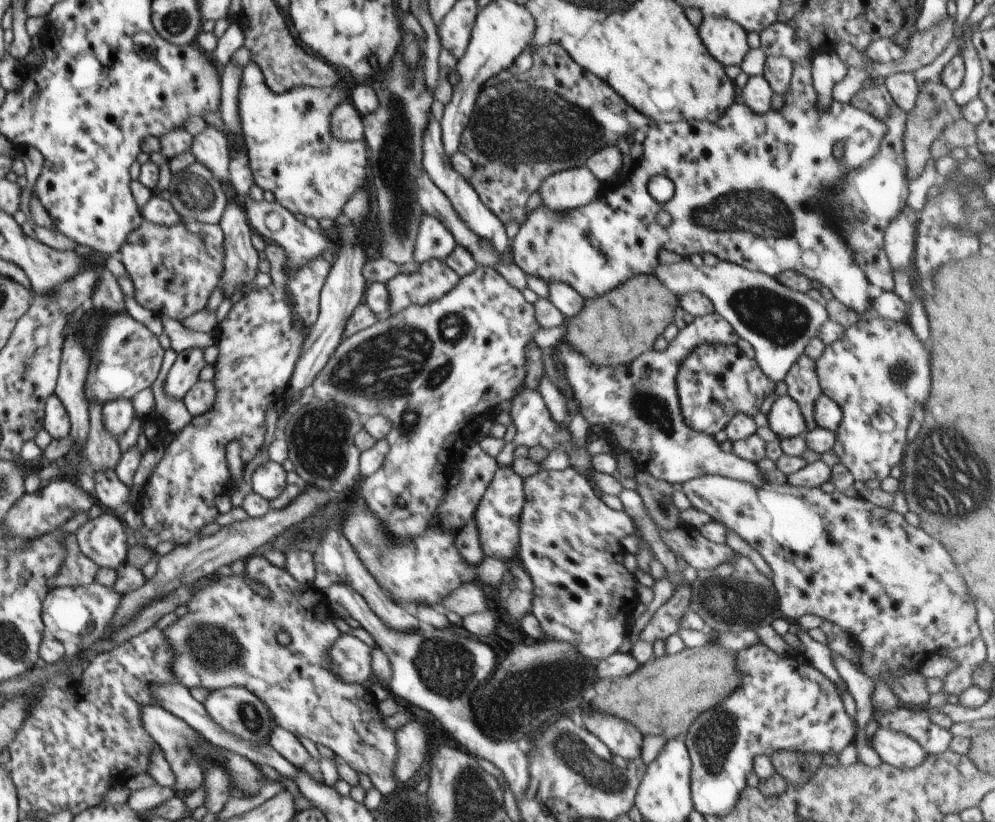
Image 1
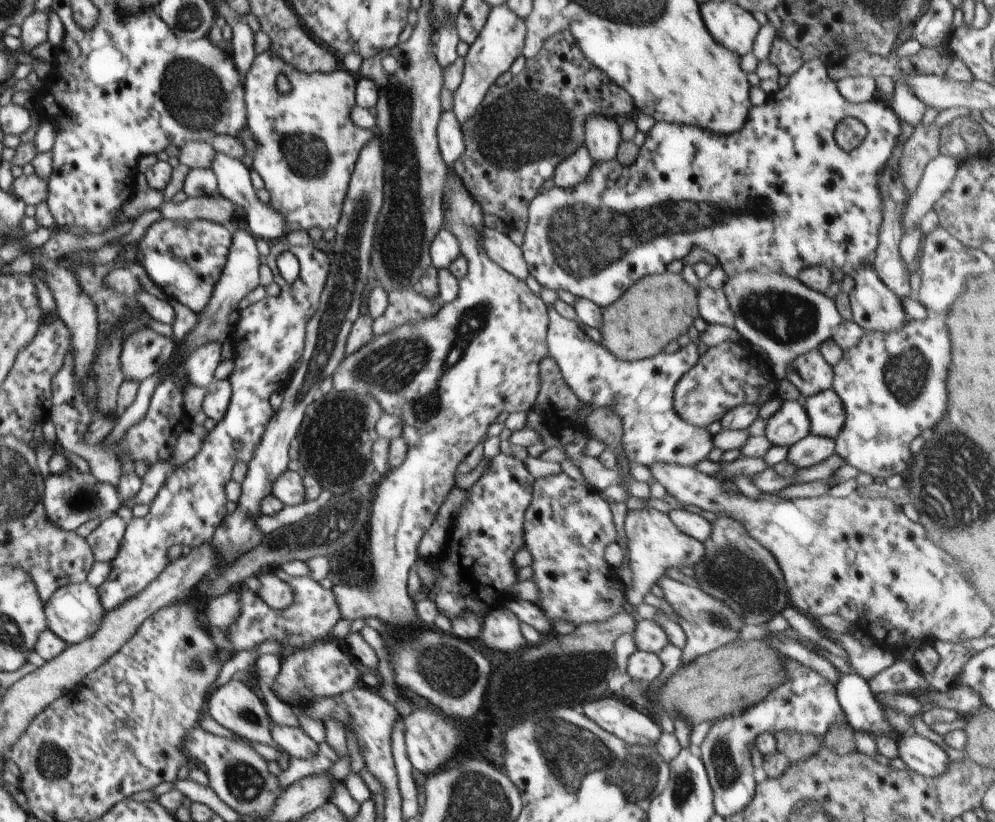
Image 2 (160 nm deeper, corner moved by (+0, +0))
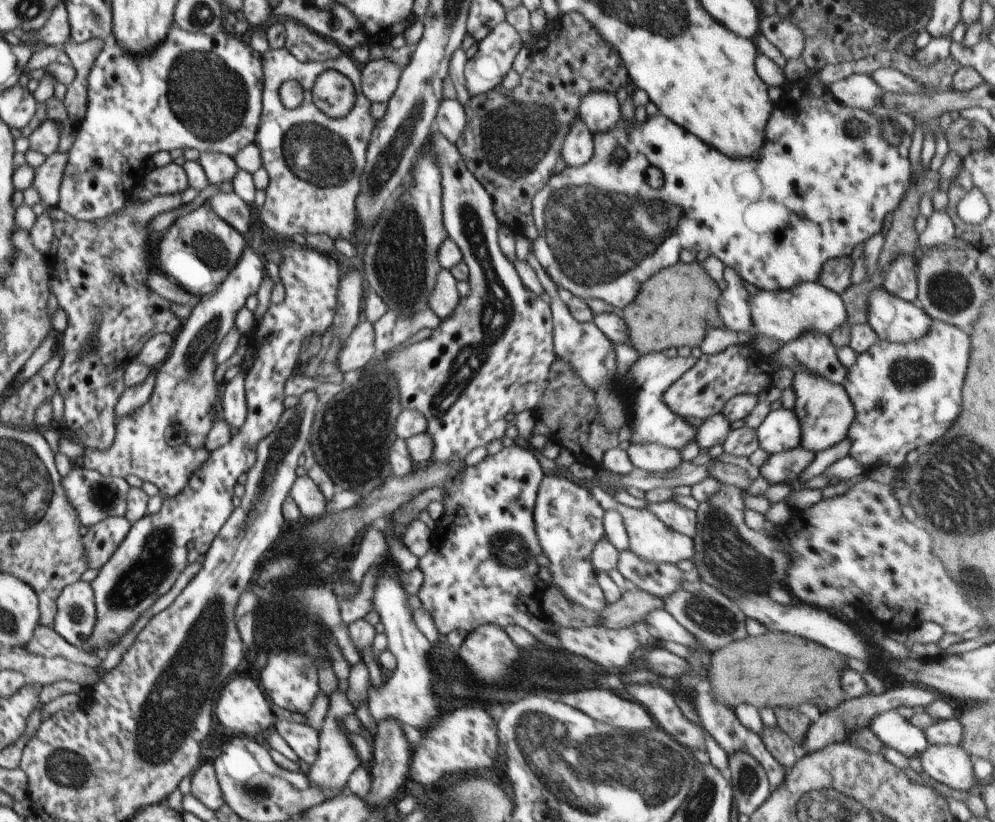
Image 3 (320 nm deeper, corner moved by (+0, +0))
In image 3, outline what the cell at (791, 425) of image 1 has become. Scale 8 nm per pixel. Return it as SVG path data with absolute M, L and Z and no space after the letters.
M784 407L771 409L757 429L759 448L769 454L783 453L799 445L801 428L796 414Z

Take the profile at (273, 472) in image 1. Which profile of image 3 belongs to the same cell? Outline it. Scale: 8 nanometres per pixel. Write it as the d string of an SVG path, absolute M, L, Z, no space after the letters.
M308 475L296 479L289 495L296 501L304 521L316 520L328 513L327 498Z

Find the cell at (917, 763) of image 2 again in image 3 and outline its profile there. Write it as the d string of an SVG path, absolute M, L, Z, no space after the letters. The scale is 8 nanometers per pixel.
M930 745L921 755L922 766L934 780L954 790L976 792L974 759L959 745Z

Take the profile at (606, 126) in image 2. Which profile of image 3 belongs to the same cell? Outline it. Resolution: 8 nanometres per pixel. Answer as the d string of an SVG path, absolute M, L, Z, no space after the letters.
M610 91L589 92L580 101L578 114L593 134L607 131L621 117L616 93Z

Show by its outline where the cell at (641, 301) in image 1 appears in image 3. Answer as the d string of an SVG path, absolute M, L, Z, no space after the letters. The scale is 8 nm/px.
M676 262L652 276L628 306L620 310L620 316L627 324L630 346L641 355L666 350L674 346L698 347L706 332L712 328L725 328L718 312L721 295L718 283L708 275L702 263Z

